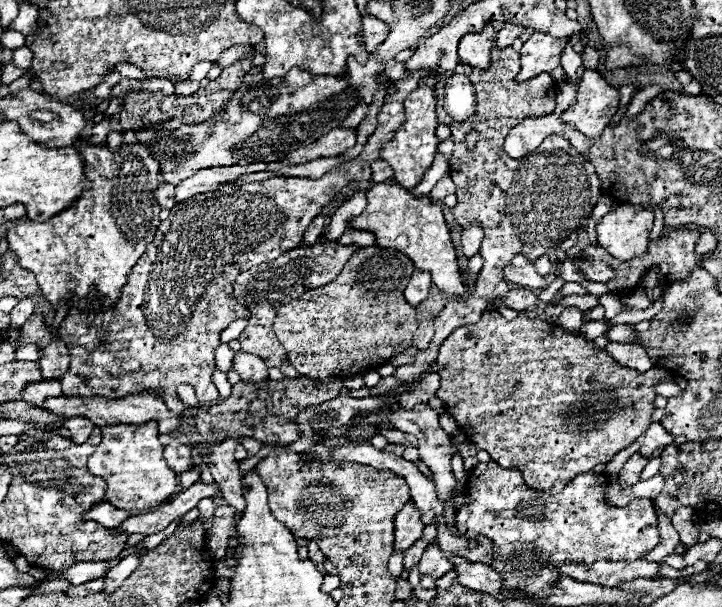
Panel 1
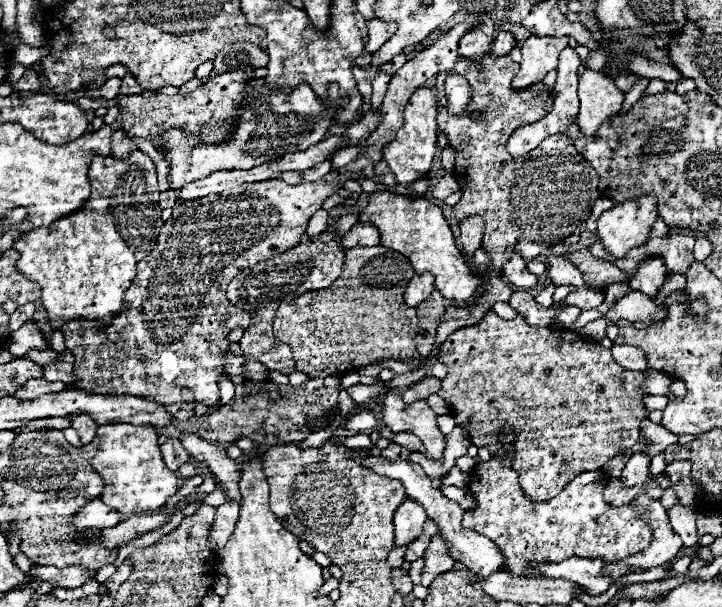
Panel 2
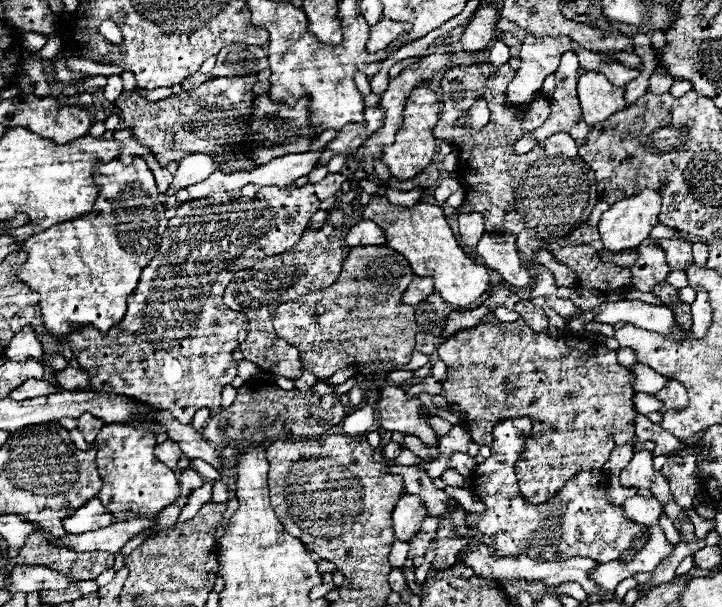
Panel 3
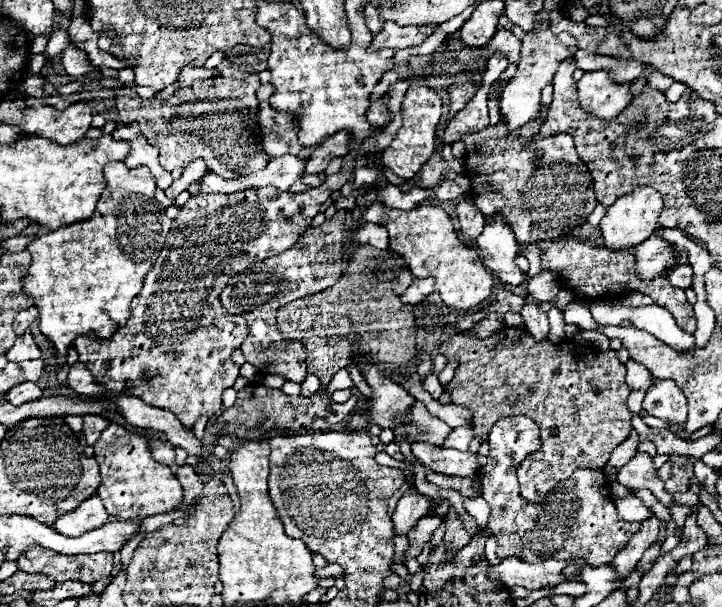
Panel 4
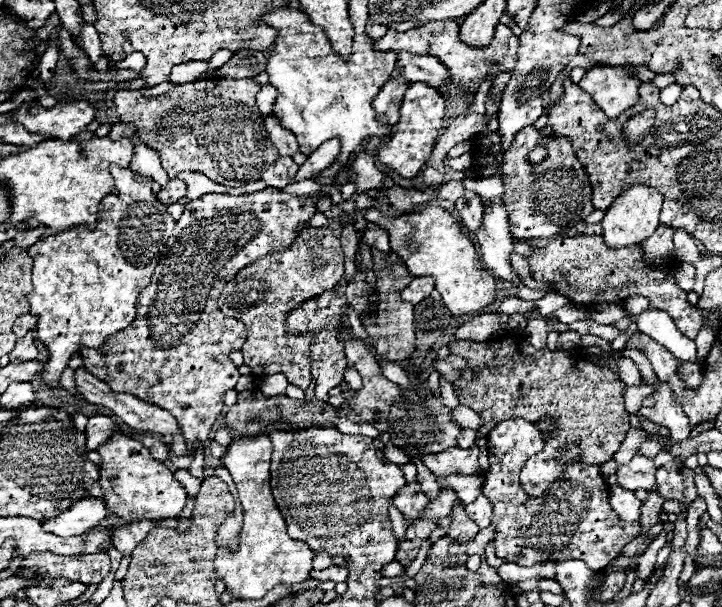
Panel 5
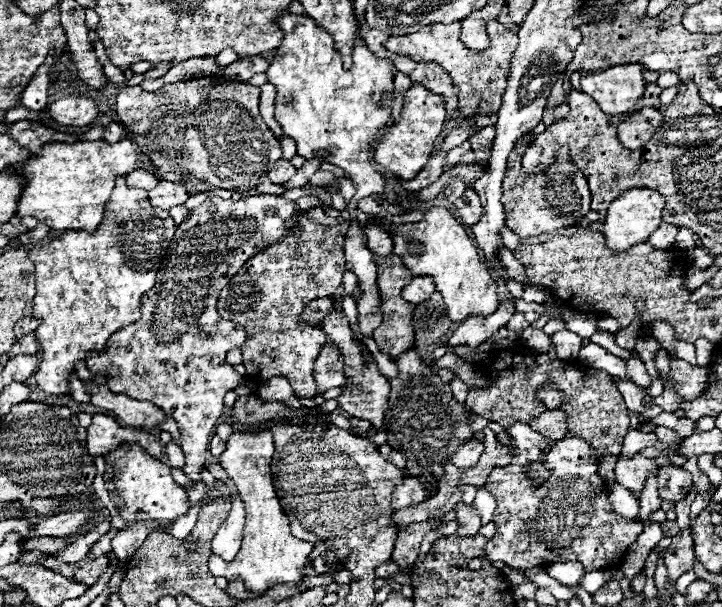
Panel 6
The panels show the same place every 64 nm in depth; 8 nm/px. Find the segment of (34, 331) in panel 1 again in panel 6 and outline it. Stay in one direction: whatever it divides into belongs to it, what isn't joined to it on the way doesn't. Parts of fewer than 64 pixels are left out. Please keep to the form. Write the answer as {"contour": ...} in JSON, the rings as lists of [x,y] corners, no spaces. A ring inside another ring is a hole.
{"contour":[[[28,334],[26,338],[18,340],[8,354],[10,354],[10,356],[16,356],[16,354],[36,354],[36,352],[38,352],[36,338],[34,338],[34,334]]]}

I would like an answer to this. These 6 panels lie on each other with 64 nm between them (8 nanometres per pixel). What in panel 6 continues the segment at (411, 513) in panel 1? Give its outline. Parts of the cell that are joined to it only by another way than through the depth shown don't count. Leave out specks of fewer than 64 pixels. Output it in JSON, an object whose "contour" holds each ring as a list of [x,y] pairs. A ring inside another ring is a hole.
{"contour":[[[404,476],[402,484],[396,486],[394,494],[392,494],[392,508],[400,510],[400,508],[408,508],[420,502],[426,502],[428,496],[424,492],[424,486],[418,482],[418,478],[410,478]]]}

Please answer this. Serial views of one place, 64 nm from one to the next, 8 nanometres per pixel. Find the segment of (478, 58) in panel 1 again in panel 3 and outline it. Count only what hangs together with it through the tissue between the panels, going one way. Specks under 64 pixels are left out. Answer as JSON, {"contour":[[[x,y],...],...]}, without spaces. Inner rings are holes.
{"contour":[[[492,4],[480,6],[462,32],[462,38],[460,38],[462,48],[470,54],[488,48],[496,36],[498,18],[500,18],[500,12],[496,6],[492,6]]]}

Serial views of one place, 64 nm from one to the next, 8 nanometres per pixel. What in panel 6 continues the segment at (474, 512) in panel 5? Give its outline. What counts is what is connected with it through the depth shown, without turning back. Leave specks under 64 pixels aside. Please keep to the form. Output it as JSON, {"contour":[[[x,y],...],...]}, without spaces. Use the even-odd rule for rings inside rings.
{"contour":[[[480,488],[478,494],[476,494],[476,500],[474,500],[474,508],[482,516],[482,522],[488,524],[488,522],[492,522],[492,514],[494,514],[494,508],[496,508],[496,500],[490,496],[490,492],[486,488]]]}

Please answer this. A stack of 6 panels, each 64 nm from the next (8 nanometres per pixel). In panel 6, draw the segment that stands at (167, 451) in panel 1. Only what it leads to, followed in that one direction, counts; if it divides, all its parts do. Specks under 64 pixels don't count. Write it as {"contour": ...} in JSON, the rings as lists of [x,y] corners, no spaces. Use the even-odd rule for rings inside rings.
{"contour":[[[94,414],[92,424],[88,426],[88,452],[98,458],[106,458],[108,450],[114,450],[122,444],[140,444],[144,452],[148,452],[154,458],[162,458],[162,442],[144,430],[130,430],[118,426],[118,422],[112,416]]]}

